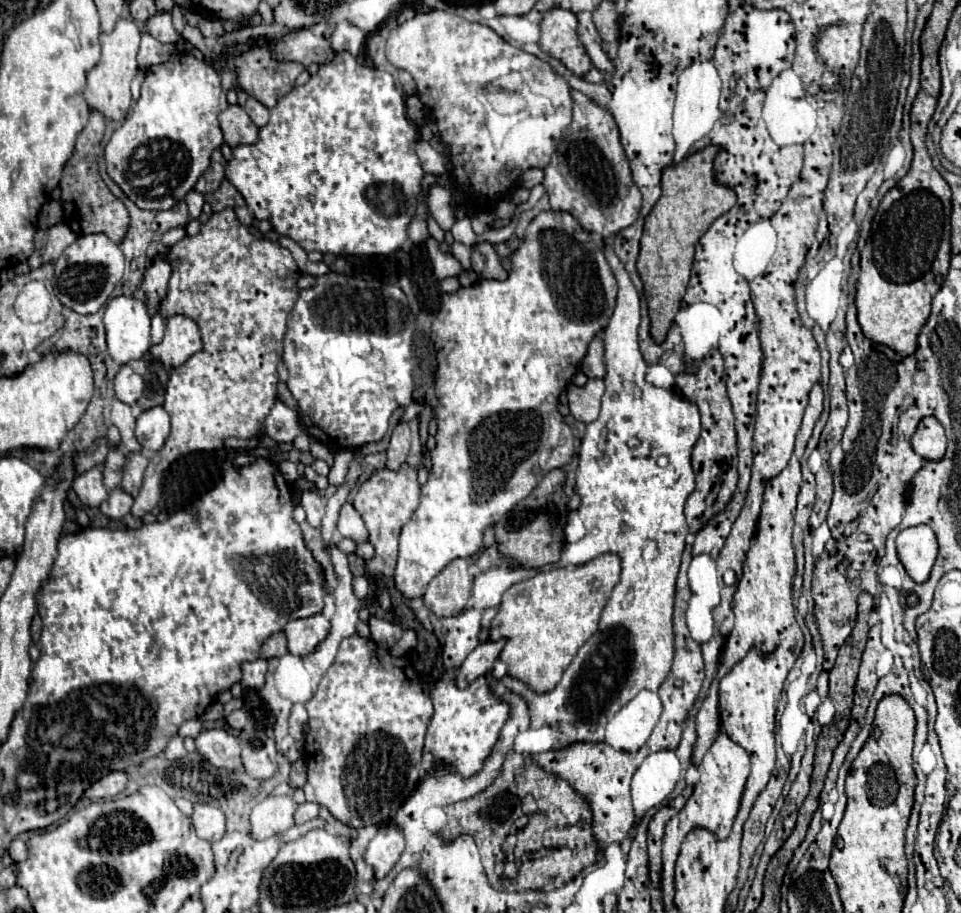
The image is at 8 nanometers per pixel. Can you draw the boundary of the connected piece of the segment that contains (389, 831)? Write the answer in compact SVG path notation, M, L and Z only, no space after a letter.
M389 824L383 826L369 842L365 852L365 862L375 870L377 878L383 878L395 866L403 850L405 850L405 838L401 834L401 828Z

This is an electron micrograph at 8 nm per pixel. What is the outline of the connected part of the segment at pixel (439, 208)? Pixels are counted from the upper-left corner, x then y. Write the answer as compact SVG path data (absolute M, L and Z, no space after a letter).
M433 186L429 192L429 212L443 230L449 230L455 222L451 208L451 194L443 186Z

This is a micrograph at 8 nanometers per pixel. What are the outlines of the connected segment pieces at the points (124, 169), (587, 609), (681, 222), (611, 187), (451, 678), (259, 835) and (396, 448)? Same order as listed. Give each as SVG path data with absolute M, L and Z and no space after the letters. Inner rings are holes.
M175 54L165 64L151 66L141 88L141 98L133 106L133 112L125 118L123 126L113 132L105 146L107 174L139 208L151 212L173 208L185 198L189 190L193 190L197 180L211 166L213 150L221 148L223 144L223 134L217 122L219 112L225 108L223 102L225 96L219 74L213 66L197 60L193 54Z
M601 554L587 564L555 568L549 572L539 572L537 576L513 584L501 600L499 612L491 622L491 640L505 638L507 644L501 650L501 660L507 664L507 672L523 680L535 692L549 692L561 680L561 674L571 664L577 650L597 632L601 610L605 608L611 590L619 582L621 558L617 554Z
M707 146L689 154L683 162L665 168L661 178L663 196L645 218L637 270L645 286L651 316L651 336L655 342L665 340L667 330L673 324L677 310L681 308L681 300L691 276L695 244L705 234L707 226L711 226L721 214L729 212L737 204L735 190L717 182L715 178L713 160L719 152L721 146Z
M573 90L571 96L573 96L573 122L563 132L563 140L559 142L557 148L559 172L571 190L585 194L591 206L603 210L603 216L607 218L609 226L607 230L611 232L609 236L615 236L637 220L641 212L641 192L631 178L629 160L625 158L623 146L619 142L615 118L609 114L609 110L597 106L585 94Z
M457 668L445 670L431 692L435 714L427 728L425 752L431 754L433 766L451 766L463 778L471 778L483 770L487 758L491 756L501 736L501 726L509 720L511 706L489 688L485 676L477 678L467 688L459 688L455 684L455 672Z
M269 796L261 800L251 812L251 836L257 840L271 838L289 830L297 804L291 796Z
M399 422L391 434L391 442L387 448L387 468L389 470L399 470L401 464L405 464L405 458L409 454L409 440L411 440L409 424Z

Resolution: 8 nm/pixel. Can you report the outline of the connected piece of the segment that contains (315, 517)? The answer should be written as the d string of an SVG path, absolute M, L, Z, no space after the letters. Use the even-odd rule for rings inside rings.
M315 490L303 492L301 506L307 512L307 522L311 526L321 526L321 520L325 516L325 500L319 496L319 492L315 492Z

